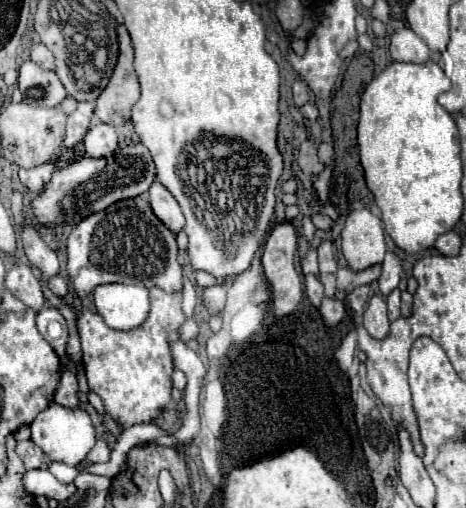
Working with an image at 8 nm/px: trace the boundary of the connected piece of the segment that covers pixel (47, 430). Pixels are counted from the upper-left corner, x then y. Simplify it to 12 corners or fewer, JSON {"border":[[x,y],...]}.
{"border":[[48,405],[30,425],[52,459],[80,465],[96,443],[88,411]]}

